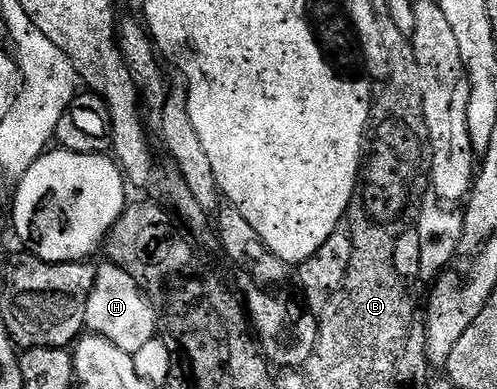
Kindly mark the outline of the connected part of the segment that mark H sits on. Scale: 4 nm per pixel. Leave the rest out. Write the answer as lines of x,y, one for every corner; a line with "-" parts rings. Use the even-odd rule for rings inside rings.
102,263
98,265
96,283
89,295
85,313
86,329
115,343
125,353
133,354
144,347
144,343
155,340
160,329
158,314
154,305
140,286
121,269
119,265

